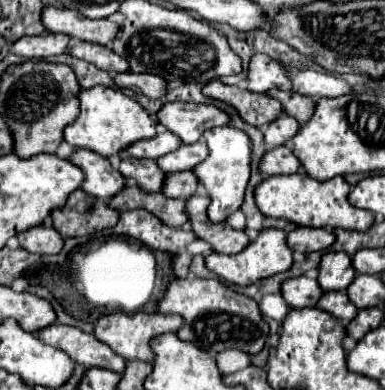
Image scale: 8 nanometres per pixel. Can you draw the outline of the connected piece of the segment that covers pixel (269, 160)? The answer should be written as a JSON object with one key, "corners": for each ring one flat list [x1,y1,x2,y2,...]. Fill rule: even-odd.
{"corners":[[281,145,281,147,269,149,259,161,259,171,261,171,263,177,297,173,299,167,301,167,301,163,297,161,297,157,293,155,289,145]]}

